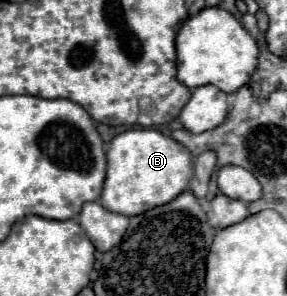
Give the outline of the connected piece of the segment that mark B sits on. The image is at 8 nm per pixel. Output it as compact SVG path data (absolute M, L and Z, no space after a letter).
M151 128L125 130L115 136L107 150L107 178L99 204L123 216L143 214L155 206L175 200L187 190L193 176L193 156L187 148Z

